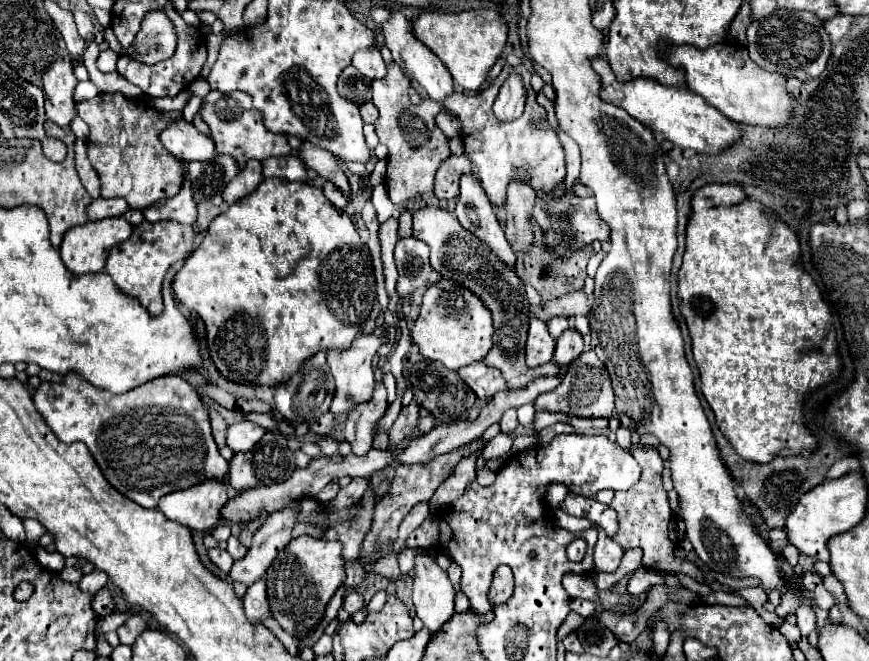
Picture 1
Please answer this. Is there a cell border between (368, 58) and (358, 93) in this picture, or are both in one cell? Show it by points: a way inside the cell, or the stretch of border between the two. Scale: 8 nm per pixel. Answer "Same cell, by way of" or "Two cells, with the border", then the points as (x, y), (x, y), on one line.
Two cells, with the border (352, 64), (355, 66), (355, 69), (357, 69), (357, 71), (359, 71), (361, 75), (367, 77), (368, 79), (371, 79), (372, 81)

